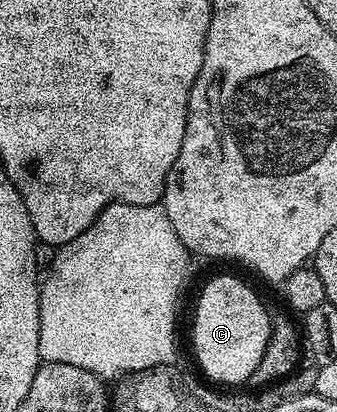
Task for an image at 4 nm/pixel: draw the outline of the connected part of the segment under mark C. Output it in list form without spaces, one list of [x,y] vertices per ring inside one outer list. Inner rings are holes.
[[[221,273],[218,277],[211,278],[202,287],[201,294],[197,297],[197,310],[193,313],[193,353],[197,356],[196,364],[200,372],[213,383],[218,381],[221,385],[244,386],[255,367],[259,367],[263,351],[267,351],[267,339],[271,335],[272,326],[271,313],[265,310],[260,295],[247,282],[240,281],[229,273]]]

